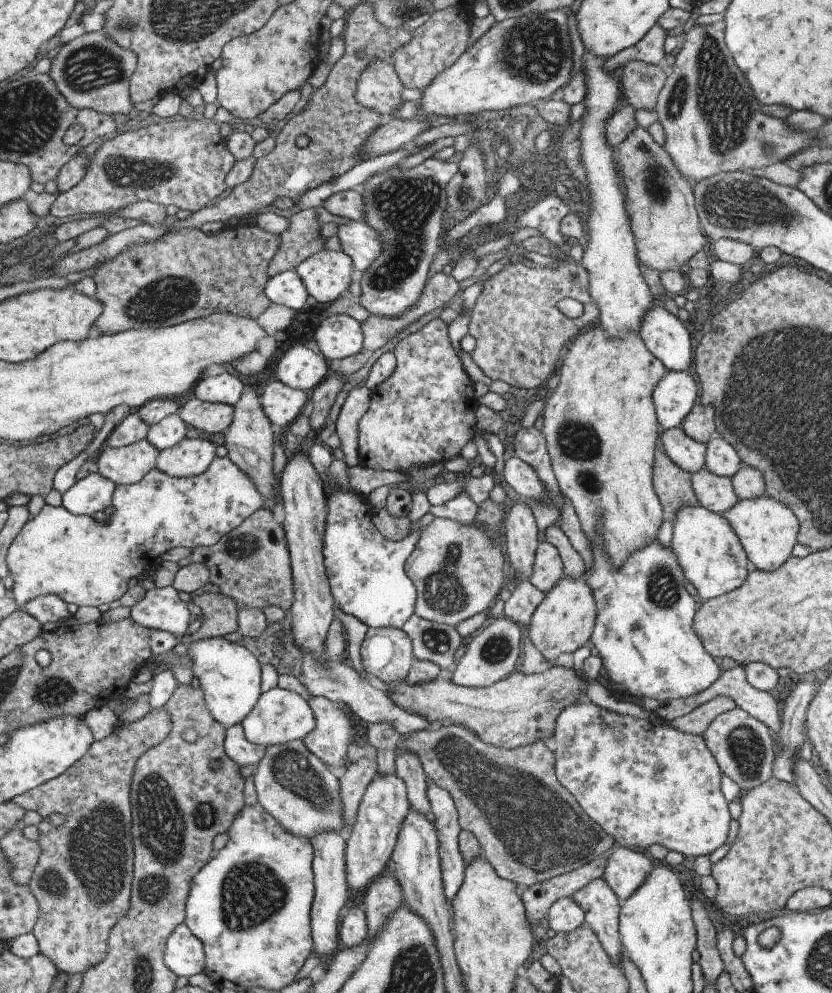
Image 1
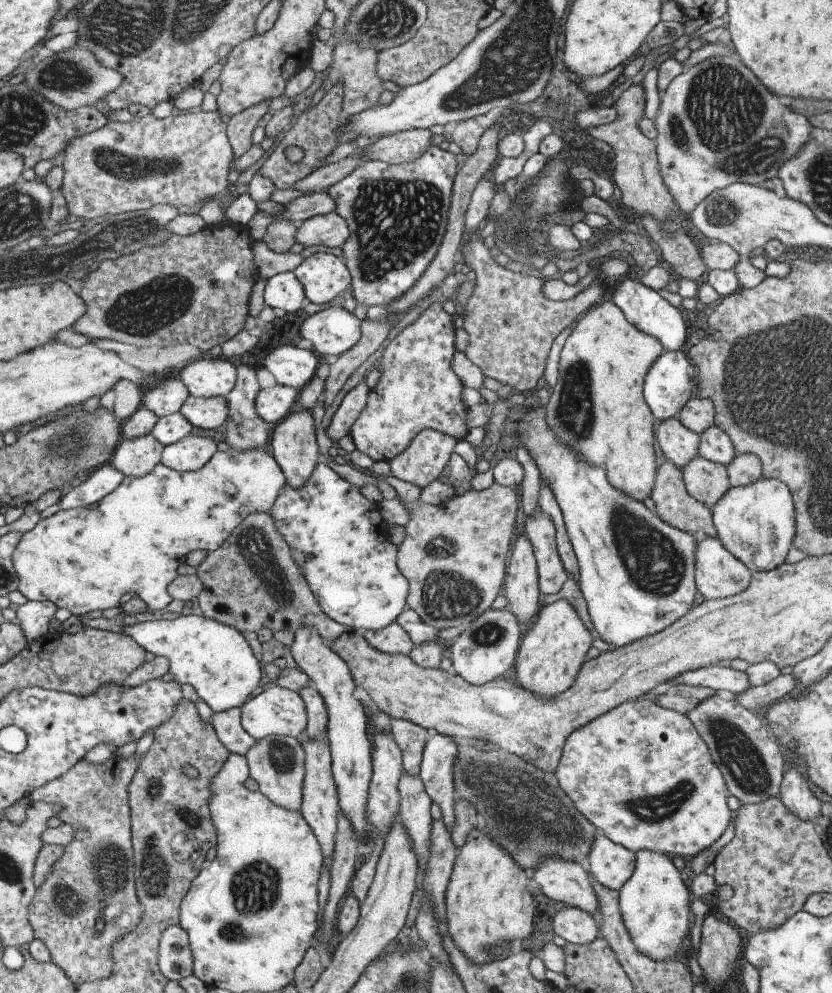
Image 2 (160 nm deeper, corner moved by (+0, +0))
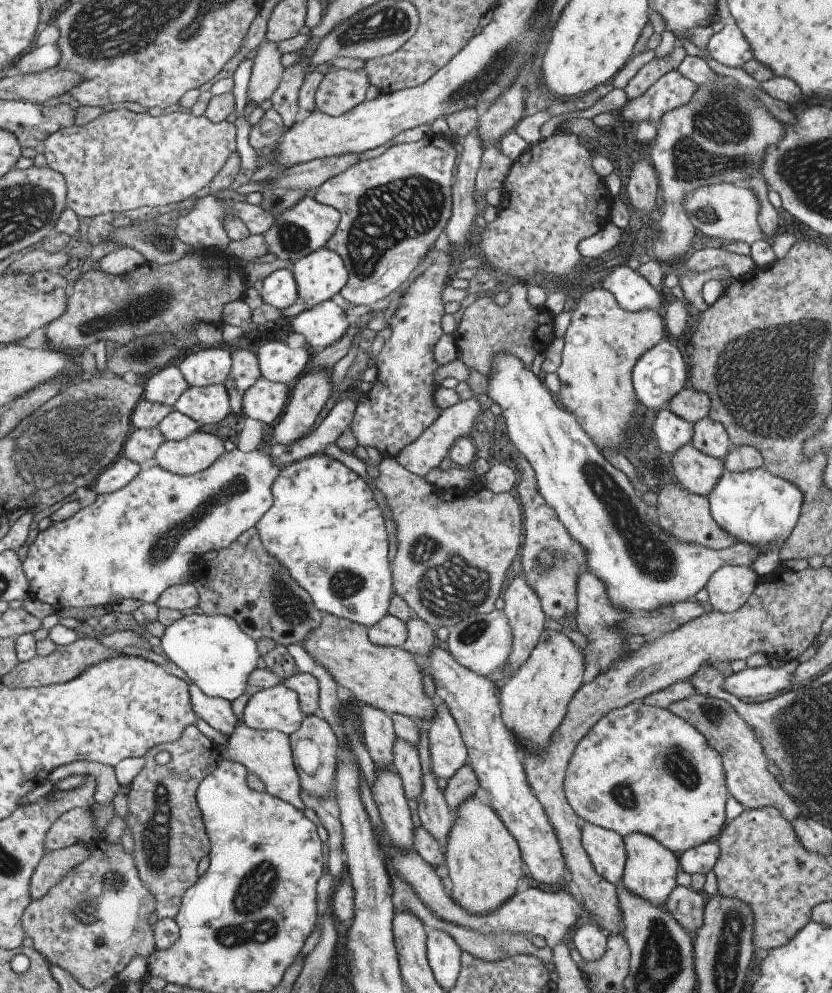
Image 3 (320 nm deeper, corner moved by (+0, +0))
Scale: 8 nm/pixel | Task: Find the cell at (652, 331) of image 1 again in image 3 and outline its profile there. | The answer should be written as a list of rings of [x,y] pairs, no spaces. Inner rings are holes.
[[[619,265],[604,276],[600,284],[607,289],[617,304],[627,312],[659,308],[659,290],[655,290],[639,273],[627,265]]]

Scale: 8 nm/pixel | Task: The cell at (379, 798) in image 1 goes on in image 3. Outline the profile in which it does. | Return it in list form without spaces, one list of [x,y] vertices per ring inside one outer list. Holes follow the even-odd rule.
[[[371,705],[359,707],[359,728],[363,746],[378,769],[391,766],[396,734],[388,713]]]

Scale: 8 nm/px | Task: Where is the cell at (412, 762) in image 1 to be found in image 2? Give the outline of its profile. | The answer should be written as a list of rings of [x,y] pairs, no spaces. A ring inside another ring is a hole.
[[[393,719],[388,722],[388,730],[397,743],[402,756],[402,770],[417,775],[422,748],[430,731],[405,719]]]

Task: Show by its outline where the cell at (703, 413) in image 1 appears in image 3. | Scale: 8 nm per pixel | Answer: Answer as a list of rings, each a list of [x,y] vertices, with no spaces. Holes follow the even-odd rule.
[[[682,388],[668,400],[666,408],[673,414],[693,424],[696,420],[702,419],[708,413],[710,398],[703,392],[694,388]]]

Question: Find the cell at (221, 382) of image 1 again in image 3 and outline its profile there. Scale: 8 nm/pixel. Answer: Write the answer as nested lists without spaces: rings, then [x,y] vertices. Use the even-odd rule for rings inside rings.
[[[201,348],[179,360],[178,369],[189,387],[223,384],[232,360],[225,348]]]

